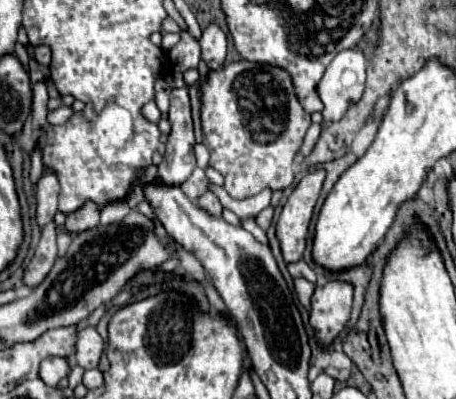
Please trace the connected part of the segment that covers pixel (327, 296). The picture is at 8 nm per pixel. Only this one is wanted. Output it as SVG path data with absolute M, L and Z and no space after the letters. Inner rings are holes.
M329 281L317 287L311 299L309 325L315 331L315 339L327 349L339 333L345 329L353 303L353 287L343 281Z

